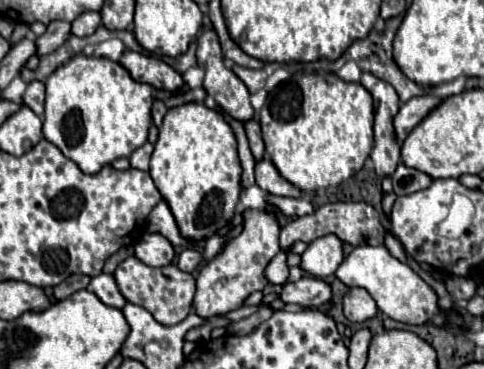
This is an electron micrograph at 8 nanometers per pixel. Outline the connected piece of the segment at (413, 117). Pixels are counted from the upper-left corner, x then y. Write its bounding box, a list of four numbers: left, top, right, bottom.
[393,94,439,144]

